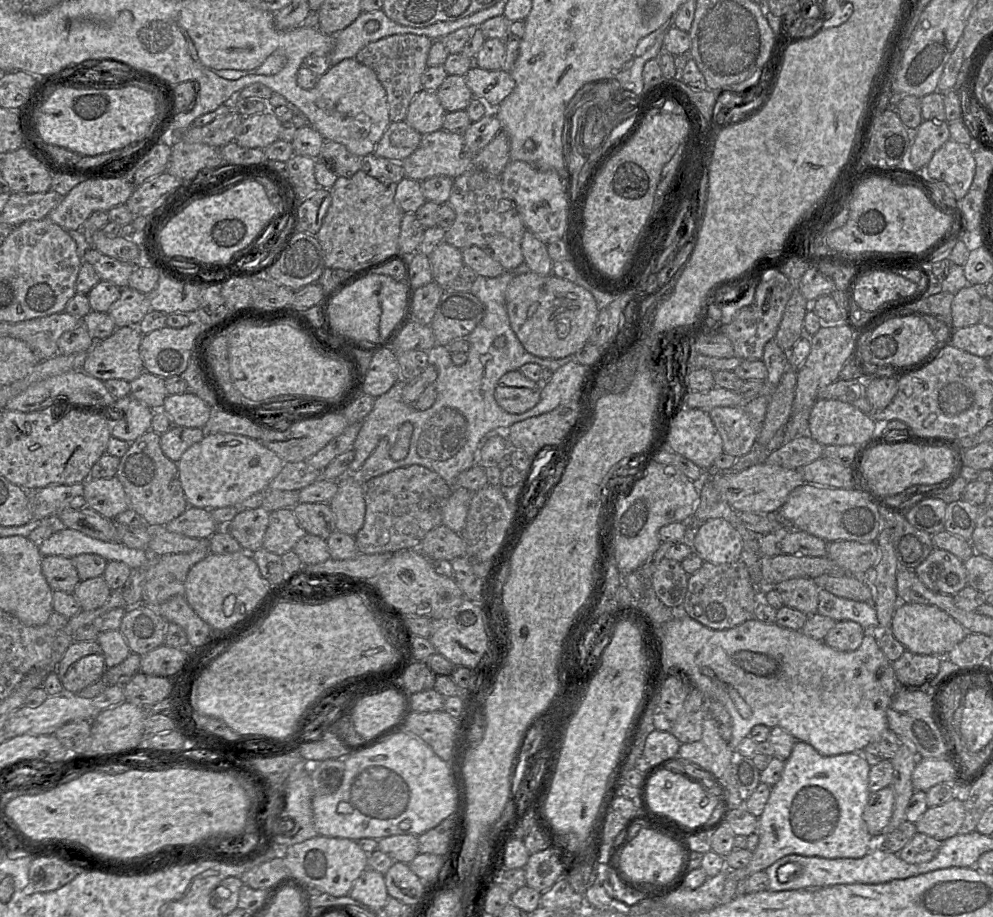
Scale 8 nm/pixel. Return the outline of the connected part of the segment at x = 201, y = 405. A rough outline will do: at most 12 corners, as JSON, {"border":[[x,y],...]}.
{"border":[[169,394],[175,425],[205,428],[212,407],[195,394]]}

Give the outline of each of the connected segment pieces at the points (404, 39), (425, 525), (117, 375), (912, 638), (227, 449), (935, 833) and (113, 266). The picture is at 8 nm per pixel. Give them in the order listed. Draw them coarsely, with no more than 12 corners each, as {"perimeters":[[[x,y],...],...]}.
{"perimeters":[[[395,34],[355,59],[387,94],[391,122],[404,121],[433,40]],[[420,465],[362,482],[359,553],[417,549],[452,488]],[[116,328],[95,341],[81,369],[131,382],[143,371],[142,333]],[[899,603],[890,632],[906,650],[946,657],[968,633],[933,605]],[[206,433],[177,461],[188,506],[236,506],[284,461],[259,440]],[[963,794],[929,807],[917,832],[942,842],[959,834]],[[90,247],[83,262],[100,280],[128,287],[138,264],[128,264]]]}

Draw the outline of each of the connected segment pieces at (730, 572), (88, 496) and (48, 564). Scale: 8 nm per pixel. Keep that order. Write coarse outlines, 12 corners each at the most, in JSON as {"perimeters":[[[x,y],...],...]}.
{"perimeters":[[[742,560],[704,562],[683,610],[713,630],[754,617],[760,600]],[[116,476],[83,482],[86,507],[108,519],[129,508]],[[50,555],[41,571],[52,589],[73,593],[80,579],[71,558]]]}

